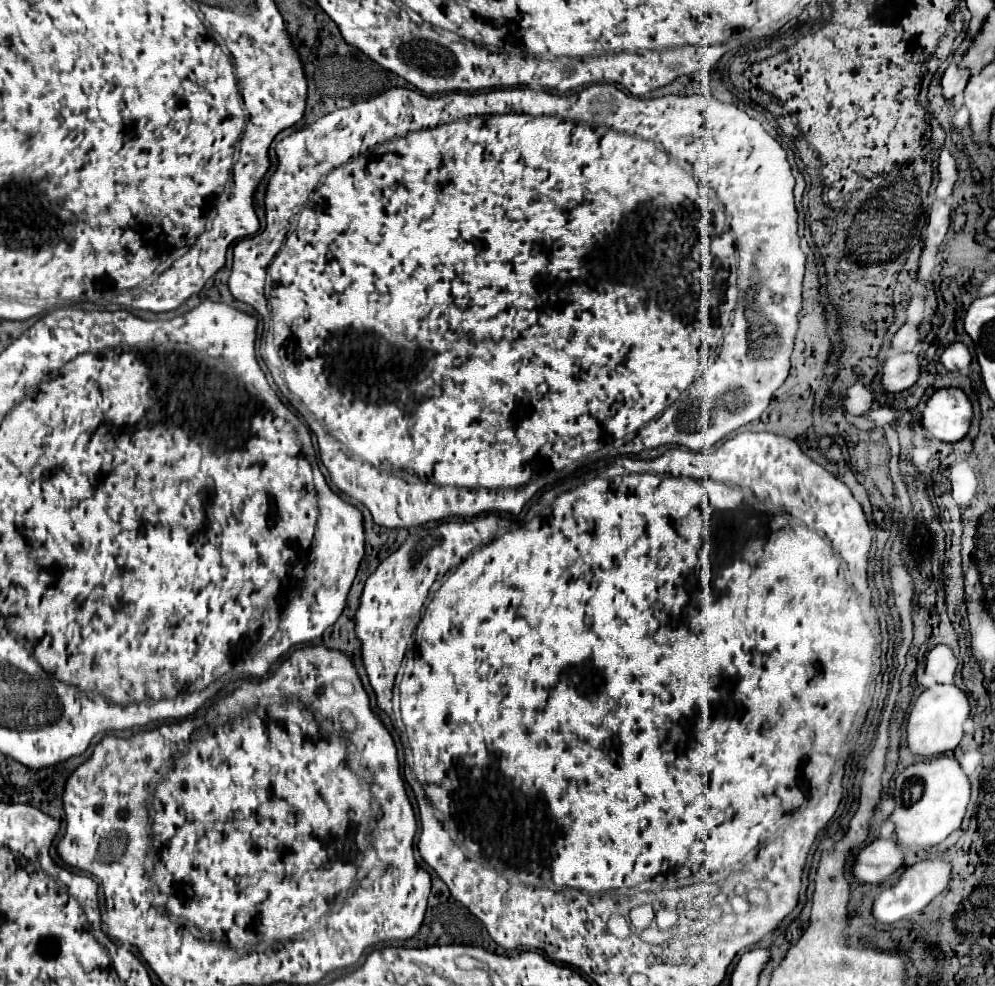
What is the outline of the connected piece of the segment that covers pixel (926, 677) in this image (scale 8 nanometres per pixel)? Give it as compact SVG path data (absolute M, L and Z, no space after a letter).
M939 644L927 654L926 668L923 676L917 681L917 687L922 688L922 692L933 688L935 684L953 684L957 670L957 658L953 652Z

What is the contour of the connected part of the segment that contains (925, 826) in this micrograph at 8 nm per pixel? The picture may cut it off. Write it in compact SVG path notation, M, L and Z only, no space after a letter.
M935 758L905 768L891 788L891 798L899 806L889 816L895 824L895 840L901 848L933 848L955 832L969 802L969 780L951 758Z

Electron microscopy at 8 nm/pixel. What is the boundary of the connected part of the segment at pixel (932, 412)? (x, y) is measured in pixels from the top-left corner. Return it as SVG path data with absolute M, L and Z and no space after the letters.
M941 388L921 412L923 428L941 442L961 440L971 426L973 408L967 394L959 388Z

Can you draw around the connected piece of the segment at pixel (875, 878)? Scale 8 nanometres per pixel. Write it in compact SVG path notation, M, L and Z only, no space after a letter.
M879 838L859 850L853 878L859 884L881 884L901 864L901 848L895 844L895 840Z

